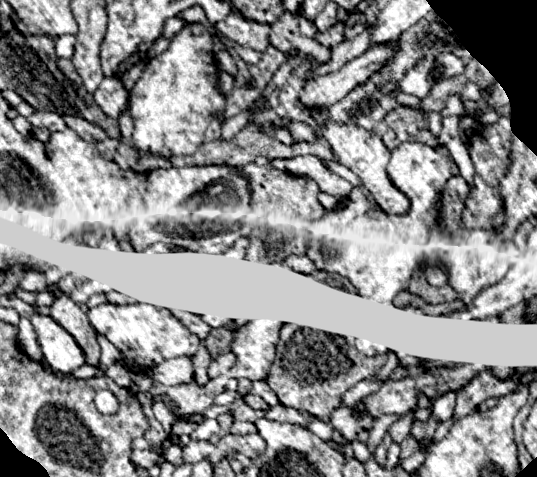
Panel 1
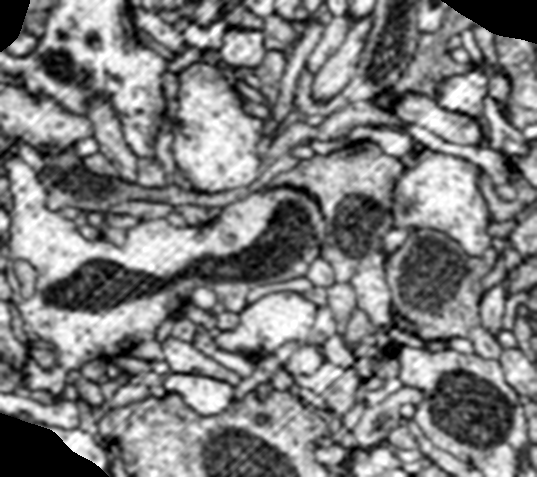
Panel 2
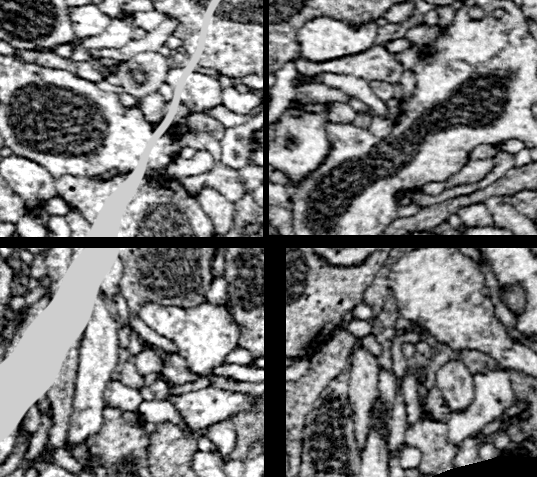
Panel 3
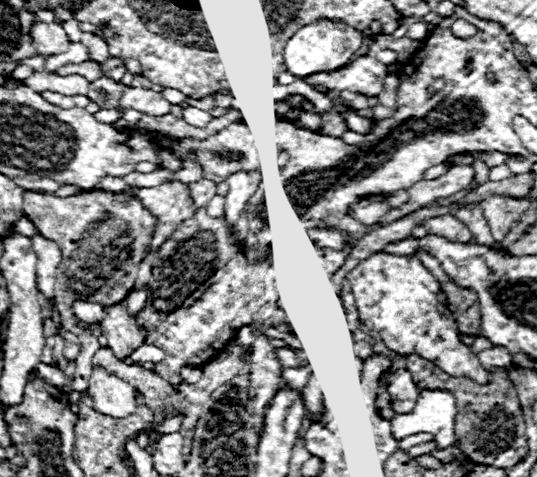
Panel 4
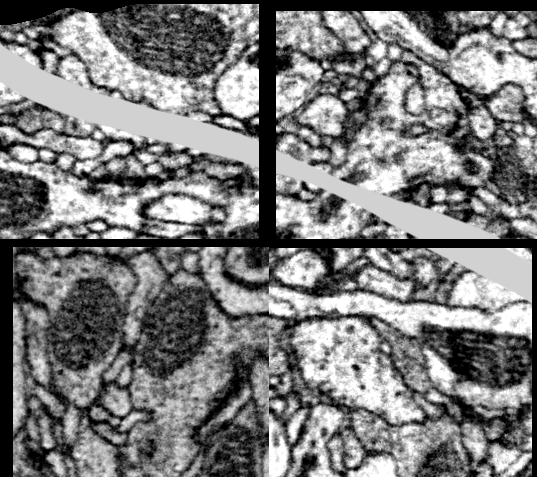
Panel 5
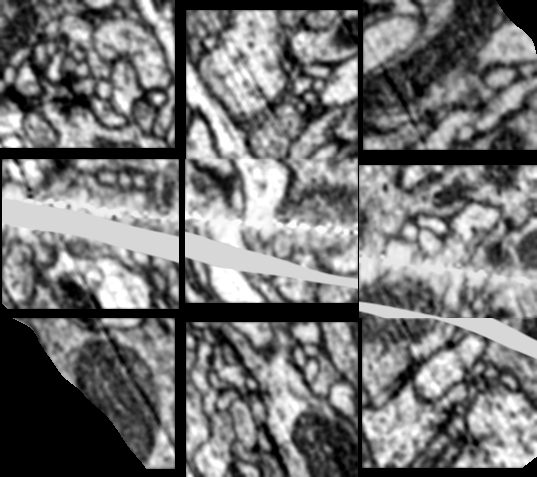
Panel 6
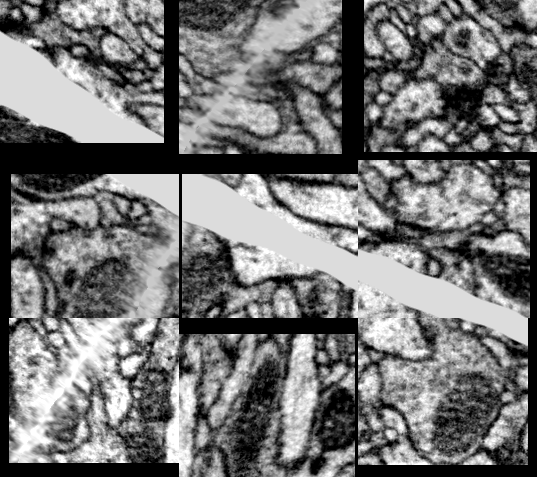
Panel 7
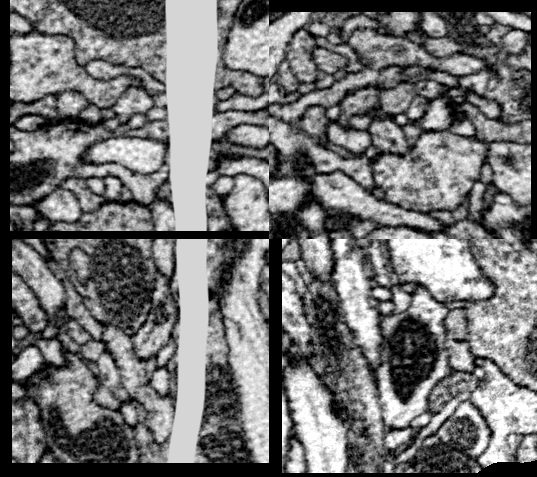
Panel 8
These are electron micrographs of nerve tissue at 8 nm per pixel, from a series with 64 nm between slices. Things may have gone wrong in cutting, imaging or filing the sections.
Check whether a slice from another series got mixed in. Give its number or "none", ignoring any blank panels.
none

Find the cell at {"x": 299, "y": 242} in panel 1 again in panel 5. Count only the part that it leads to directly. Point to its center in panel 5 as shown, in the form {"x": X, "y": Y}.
{"x": 182, "y": 366}

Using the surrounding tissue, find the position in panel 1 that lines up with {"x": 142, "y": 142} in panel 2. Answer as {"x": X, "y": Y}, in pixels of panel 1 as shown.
{"x": 111, "y": 68}

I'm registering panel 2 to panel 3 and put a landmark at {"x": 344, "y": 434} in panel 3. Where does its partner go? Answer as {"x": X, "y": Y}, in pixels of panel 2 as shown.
{"x": 368, "y": 52}

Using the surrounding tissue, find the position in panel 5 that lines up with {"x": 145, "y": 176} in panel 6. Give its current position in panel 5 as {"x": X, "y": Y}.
{"x": 312, "y": 205}

